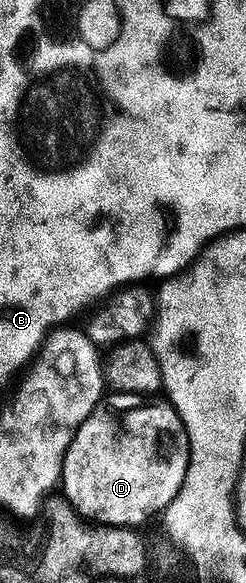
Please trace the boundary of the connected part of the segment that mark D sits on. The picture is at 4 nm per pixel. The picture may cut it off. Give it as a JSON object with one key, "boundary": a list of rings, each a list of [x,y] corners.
{"boundary":[[[134,411],[126,419],[126,439],[118,423],[106,423],[102,413],[90,415],[76,429],[62,462],[60,491],[72,509],[81,518],[107,527],[137,528],[138,523],[157,516],[176,497],[184,481],[184,473],[190,464],[190,446],[180,417],[170,413],[149,415],[148,412]]]}

